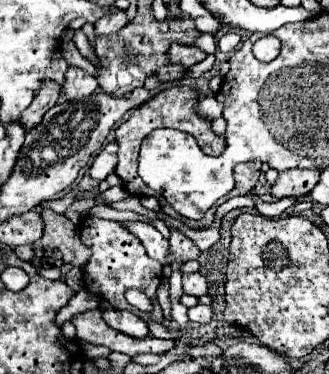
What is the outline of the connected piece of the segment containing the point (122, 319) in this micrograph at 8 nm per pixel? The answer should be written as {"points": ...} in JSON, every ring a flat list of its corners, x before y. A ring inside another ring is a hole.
{"points":[[107,309,103,311,103,319,109,327,129,335,129,337,135,337,135,339,143,339,149,335,149,329,147,329,147,323,133,315,131,311,117,311,117,309]]}

